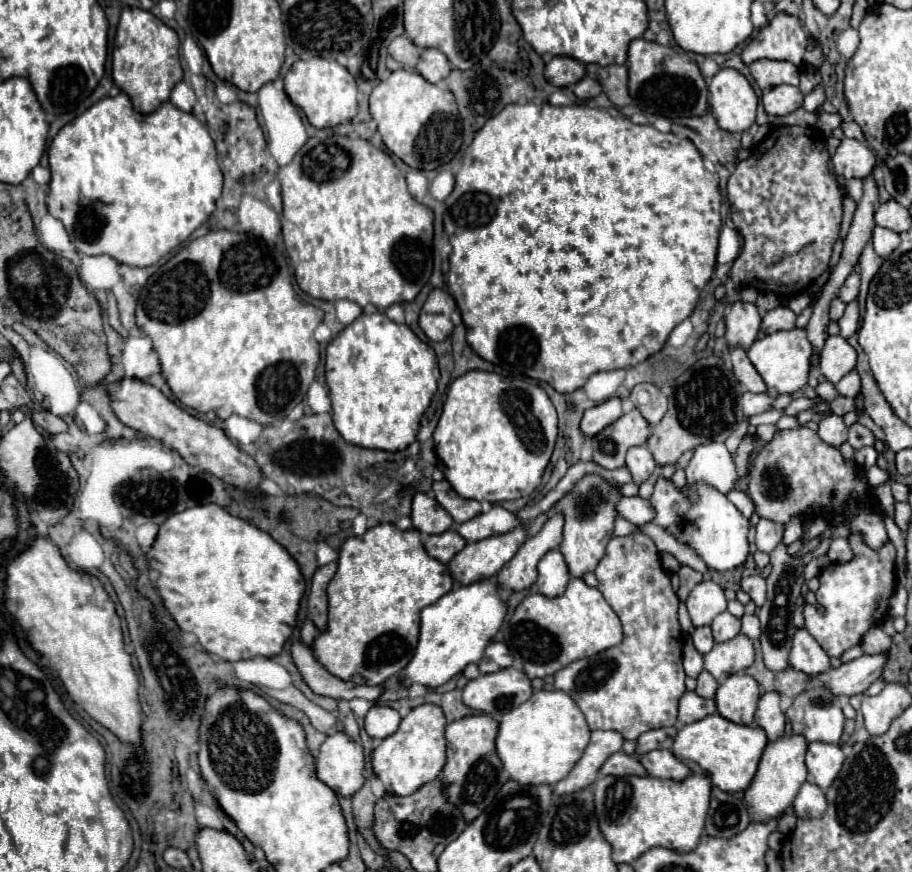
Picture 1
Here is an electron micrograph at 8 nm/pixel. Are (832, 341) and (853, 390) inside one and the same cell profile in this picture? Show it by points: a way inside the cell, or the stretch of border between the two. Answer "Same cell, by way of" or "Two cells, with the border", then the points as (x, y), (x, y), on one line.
Two cells, with the border (836, 385), (847, 374), (850, 374), (853, 370), (856, 370)

